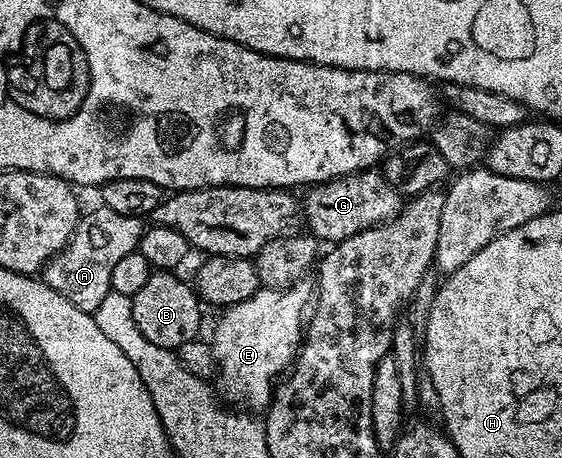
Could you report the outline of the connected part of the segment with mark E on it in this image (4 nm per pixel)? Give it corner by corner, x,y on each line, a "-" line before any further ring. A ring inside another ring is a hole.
301,281
285,291
261,286
254,297
223,308
224,316
217,321
210,342
220,379
218,391
225,404
233,403
231,406
236,409
267,408
278,380
296,362
306,334
306,316
313,303
313,284
311,287
308,281

